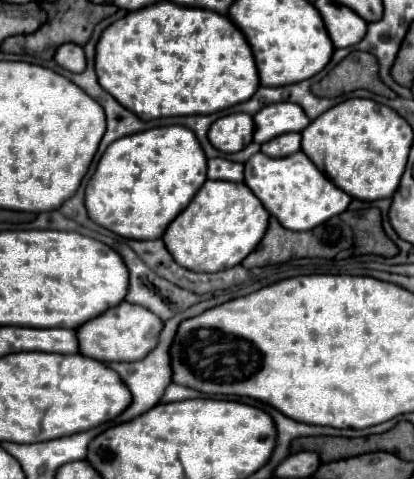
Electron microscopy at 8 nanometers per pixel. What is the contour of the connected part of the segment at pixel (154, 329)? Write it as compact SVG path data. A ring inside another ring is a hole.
M122 301L118 307L106 309L100 317L90 319L86 325L80 325L76 329L80 353L92 359L98 359L102 363L112 361L138 361L154 349L158 343L158 335L162 331L162 321L154 317L148 309L142 309L140 305L130 305L128 301Z

